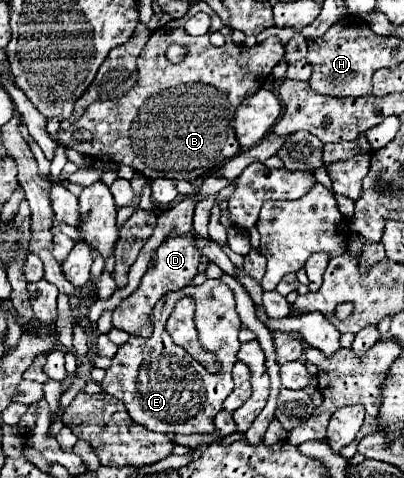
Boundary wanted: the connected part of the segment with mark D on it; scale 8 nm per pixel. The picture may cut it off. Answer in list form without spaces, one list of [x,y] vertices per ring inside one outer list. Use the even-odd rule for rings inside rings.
[[[171,231],[169,237],[155,249],[155,261],[149,263],[145,275],[141,277],[139,287],[129,297],[125,297],[119,303],[119,307],[113,311],[113,325],[117,329],[127,331],[127,333],[135,333],[135,335],[141,335],[141,337],[151,337],[153,329],[151,329],[151,323],[147,321],[147,317],[151,315],[153,305],[165,293],[183,289],[195,277],[197,267],[199,267],[199,259],[201,259],[201,253],[195,247],[195,235],[191,231],[189,233]]]

